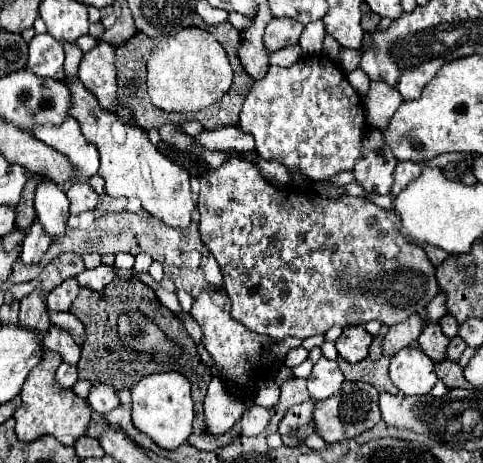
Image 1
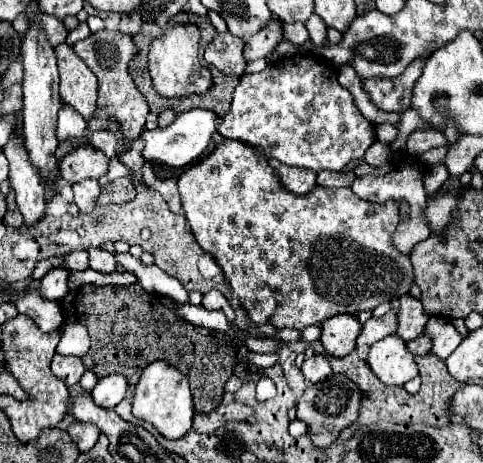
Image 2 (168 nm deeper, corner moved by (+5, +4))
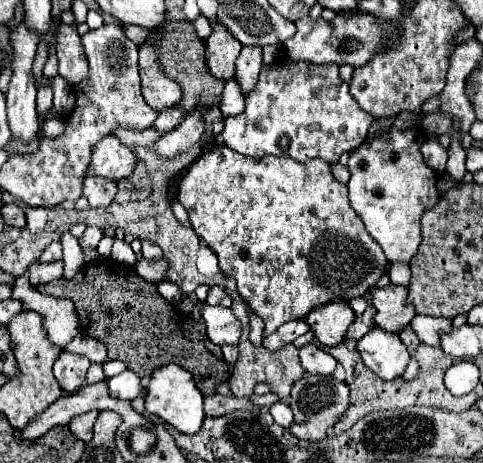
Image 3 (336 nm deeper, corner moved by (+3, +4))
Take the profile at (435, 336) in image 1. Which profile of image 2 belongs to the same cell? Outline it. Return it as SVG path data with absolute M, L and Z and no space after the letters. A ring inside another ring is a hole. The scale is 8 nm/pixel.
M410 294L400 296L400 308L398 308L398 330L396 336L400 336L404 342L418 338L420 334L424 334L424 326L426 320L430 318L424 308L420 308L422 304L412 298Z

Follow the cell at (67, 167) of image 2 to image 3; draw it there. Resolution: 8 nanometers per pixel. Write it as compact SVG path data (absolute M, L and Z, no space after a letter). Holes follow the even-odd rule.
M104 136L92 150L88 164L88 176L104 176L108 180L122 180L132 174L136 166L136 154L132 148L122 146L114 136Z

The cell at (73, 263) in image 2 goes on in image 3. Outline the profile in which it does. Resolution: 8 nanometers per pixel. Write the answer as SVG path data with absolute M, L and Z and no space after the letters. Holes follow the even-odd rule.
M52 242L40 256L40 262L56 262L56 260L62 260L62 244L60 242Z

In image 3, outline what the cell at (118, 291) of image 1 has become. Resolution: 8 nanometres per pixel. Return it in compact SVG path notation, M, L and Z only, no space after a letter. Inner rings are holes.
M104 260L98 266L86 264L72 280L60 278L38 286L38 290L42 294L70 298L80 316L82 332L100 340L106 346L110 360L126 362L140 378L150 376L150 372L158 366L178 364L192 372L196 386L204 396L212 396L216 386L230 378L228 364L206 348L208 336L204 320L194 320L188 314L176 312L176 308L160 296L152 282L136 276L132 266L124 266L114 260Z

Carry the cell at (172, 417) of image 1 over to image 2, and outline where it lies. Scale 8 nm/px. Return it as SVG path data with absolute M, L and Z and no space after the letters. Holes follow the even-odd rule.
M160 360L152 362L150 366L144 368L136 384L132 414L136 418L152 422L156 430L166 438L172 438L172 440L182 438L184 434L190 432L192 418L194 418L194 404L192 404L192 392L188 386L188 378L166 362L160 362Z

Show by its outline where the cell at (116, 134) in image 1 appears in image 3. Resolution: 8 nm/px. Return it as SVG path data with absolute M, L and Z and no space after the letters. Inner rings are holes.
M60 24L56 52L58 52L58 74L66 82L76 86L88 78L88 58L82 50L80 36L76 34L76 26Z

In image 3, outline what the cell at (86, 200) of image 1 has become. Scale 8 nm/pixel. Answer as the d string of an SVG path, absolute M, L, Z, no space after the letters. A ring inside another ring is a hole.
M86 176L84 178L82 196L86 196L86 200L92 208L110 206L114 200L114 194L116 194L116 182L106 180L102 176Z

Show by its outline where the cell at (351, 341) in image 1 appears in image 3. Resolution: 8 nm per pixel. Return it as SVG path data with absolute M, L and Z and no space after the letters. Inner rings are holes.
M330 302L308 314L306 322L320 344L336 346L346 340L346 332L352 326L354 318L356 314L346 302Z

